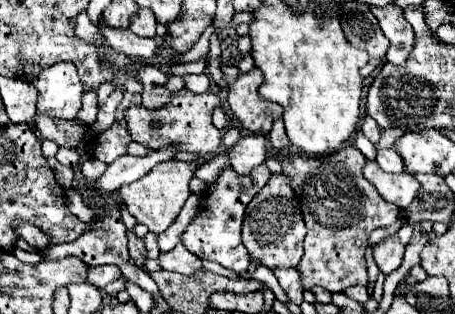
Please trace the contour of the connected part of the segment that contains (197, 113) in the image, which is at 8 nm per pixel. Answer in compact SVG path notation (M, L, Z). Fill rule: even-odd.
M179 92L179 102L173 106L165 106L165 110L145 110L143 106L131 106L125 112L129 132L133 134L133 140L153 148L153 150L163 150L175 144L185 144L185 152L193 152L199 158L213 156L219 152L221 146L221 132L213 126L211 122L211 112L213 108L221 106L221 98L215 92L203 92L203 94L193 94L193 92ZM153 122L159 122L159 128L153 130Z

